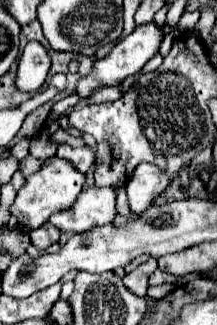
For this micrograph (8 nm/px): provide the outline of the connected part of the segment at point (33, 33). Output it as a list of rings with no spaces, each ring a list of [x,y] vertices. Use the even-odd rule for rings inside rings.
[[[34,20],[32,24],[24,26],[20,32],[20,42],[30,42],[30,40],[38,40],[38,42],[46,42],[42,30],[40,30],[40,22]]]

